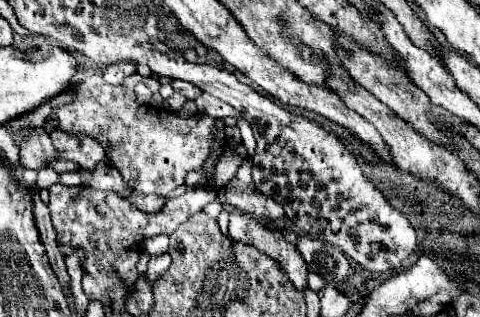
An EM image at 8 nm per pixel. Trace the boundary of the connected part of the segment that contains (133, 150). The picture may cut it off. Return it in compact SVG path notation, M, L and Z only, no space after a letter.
M87 77L79 85L75 101L57 107L57 117L63 131L79 131L95 137L103 145L107 159L119 169L123 181L137 193L167 197L183 185L189 171L203 167L213 145L213 117L179 117L167 109L139 105L133 91L125 93L123 87L105 83L103 77Z

